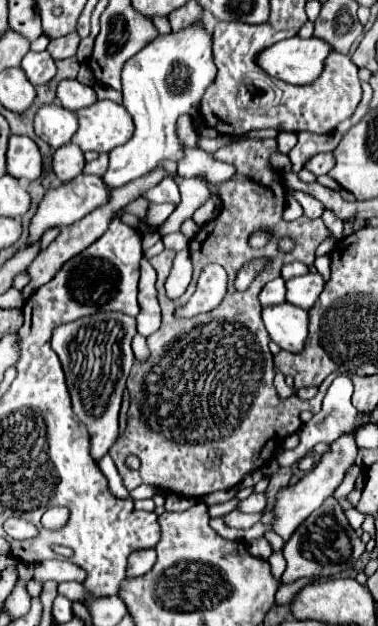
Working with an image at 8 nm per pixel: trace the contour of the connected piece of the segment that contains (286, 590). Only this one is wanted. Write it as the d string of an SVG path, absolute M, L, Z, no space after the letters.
M301 578L292 584L281 584L275 595L275 604L283 605L288 603L301 590L302 587L311 583L314 579Z

